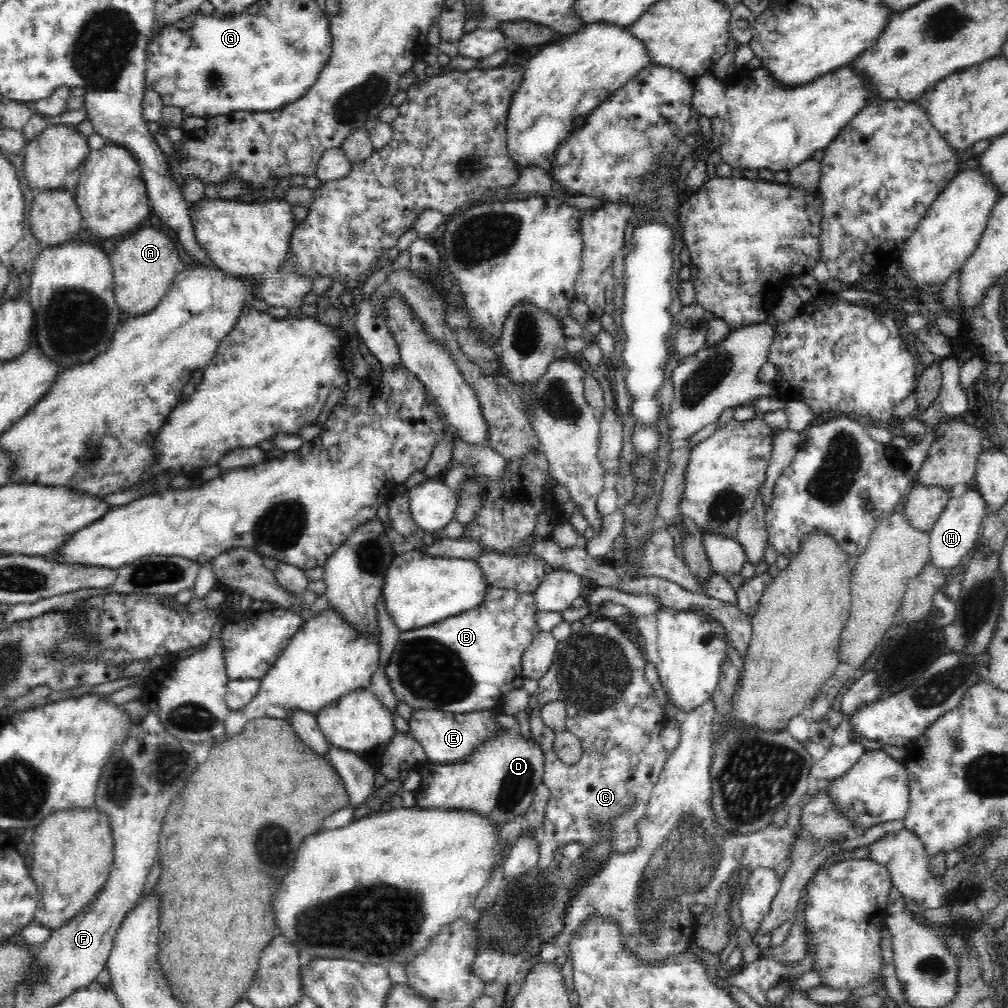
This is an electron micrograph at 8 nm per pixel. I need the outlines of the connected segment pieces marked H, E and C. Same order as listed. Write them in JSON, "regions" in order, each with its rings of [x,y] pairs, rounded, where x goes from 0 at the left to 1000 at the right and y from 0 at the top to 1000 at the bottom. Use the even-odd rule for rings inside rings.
{"regions":[[[[962,482],[951,494],[943,494],[929,520],[921,528],[924,532],[922,535],[924,560],[938,565],[946,564],[954,560],[964,543],[968,542],[968,537],[971,536],[974,527],[974,520],[980,510],[977,496],[966,482]]],[[[410,704],[405,715],[408,730],[419,739],[425,755],[435,758],[452,758],[468,749],[489,728],[497,724],[489,714],[492,704],[478,704],[462,708],[435,704]]],[[[591,614],[585,619],[571,622],[563,634],[554,637],[546,663],[533,675],[534,696],[526,708],[526,725],[528,732],[532,733],[532,737],[540,745],[542,753],[539,778],[547,787],[542,796],[540,817],[534,832],[535,853],[531,860],[534,867],[543,864],[550,855],[551,844],[558,842],[564,835],[572,834],[577,841],[585,839],[585,836],[592,832],[592,825],[586,819],[586,815],[591,813],[607,813],[607,837],[615,847],[627,847],[635,839],[632,815],[642,804],[647,784],[664,750],[655,737],[655,728],[663,713],[656,700],[655,689],[641,675],[641,658],[637,636],[623,627],[619,620],[606,614]],[[550,694],[562,699],[562,726],[575,734],[577,749],[571,758],[562,759],[552,750],[552,725],[540,720],[536,713],[538,700]]]]}

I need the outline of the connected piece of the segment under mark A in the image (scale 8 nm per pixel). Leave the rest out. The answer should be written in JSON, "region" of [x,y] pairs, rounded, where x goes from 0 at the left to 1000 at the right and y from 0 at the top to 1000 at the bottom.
{"region":[[[143,224],[136,232],[128,233],[125,238],[117,240],[113,250],[106,252],[113,272],[115,303],[120,311],[126,310],[129,314],[149,311],[168,290],[181,265],[179,248],[170,235],[151,224]]]}

